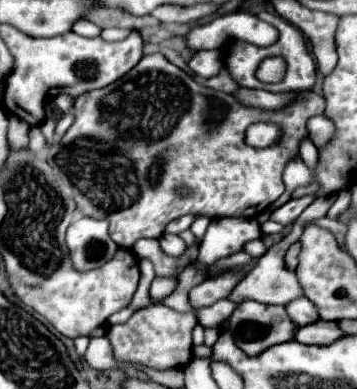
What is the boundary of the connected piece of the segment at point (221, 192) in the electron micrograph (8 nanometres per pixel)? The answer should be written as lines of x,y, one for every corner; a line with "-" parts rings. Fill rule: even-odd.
144,56
118,82
100,90
86,92
74,100
74,124
70,128
78,128
78,138
96,138
112,146
118,154
134,162
138,178
138,198
126,210
104,210
102,204
92,204
94,208
90,208
90,216
104,218
110,222
110,238
120,248
132,248
132,244
138,238
160,238
166,224
184,214
202,214
208,218
240,214
246,216
246,210
254,208
254,212
248,212
248,216
256,216
282,196
282,168
286,166
286,160
290,160
290,156
298,154
300,140
308,136
306,118
322,112
324,98
312,90
296,92
296,98
290,102
290,106
268,112
244,106
236,102
232,94
200,86
198,82
194,82
192,76
182,72
178,66
170,64
164,56
-
258,120
270,120
282,126
284,138
276,146
270,146
266,150
248,146
244,142
244,132
250,124
-
180,186
190,188
190,194
178,196
176,188

